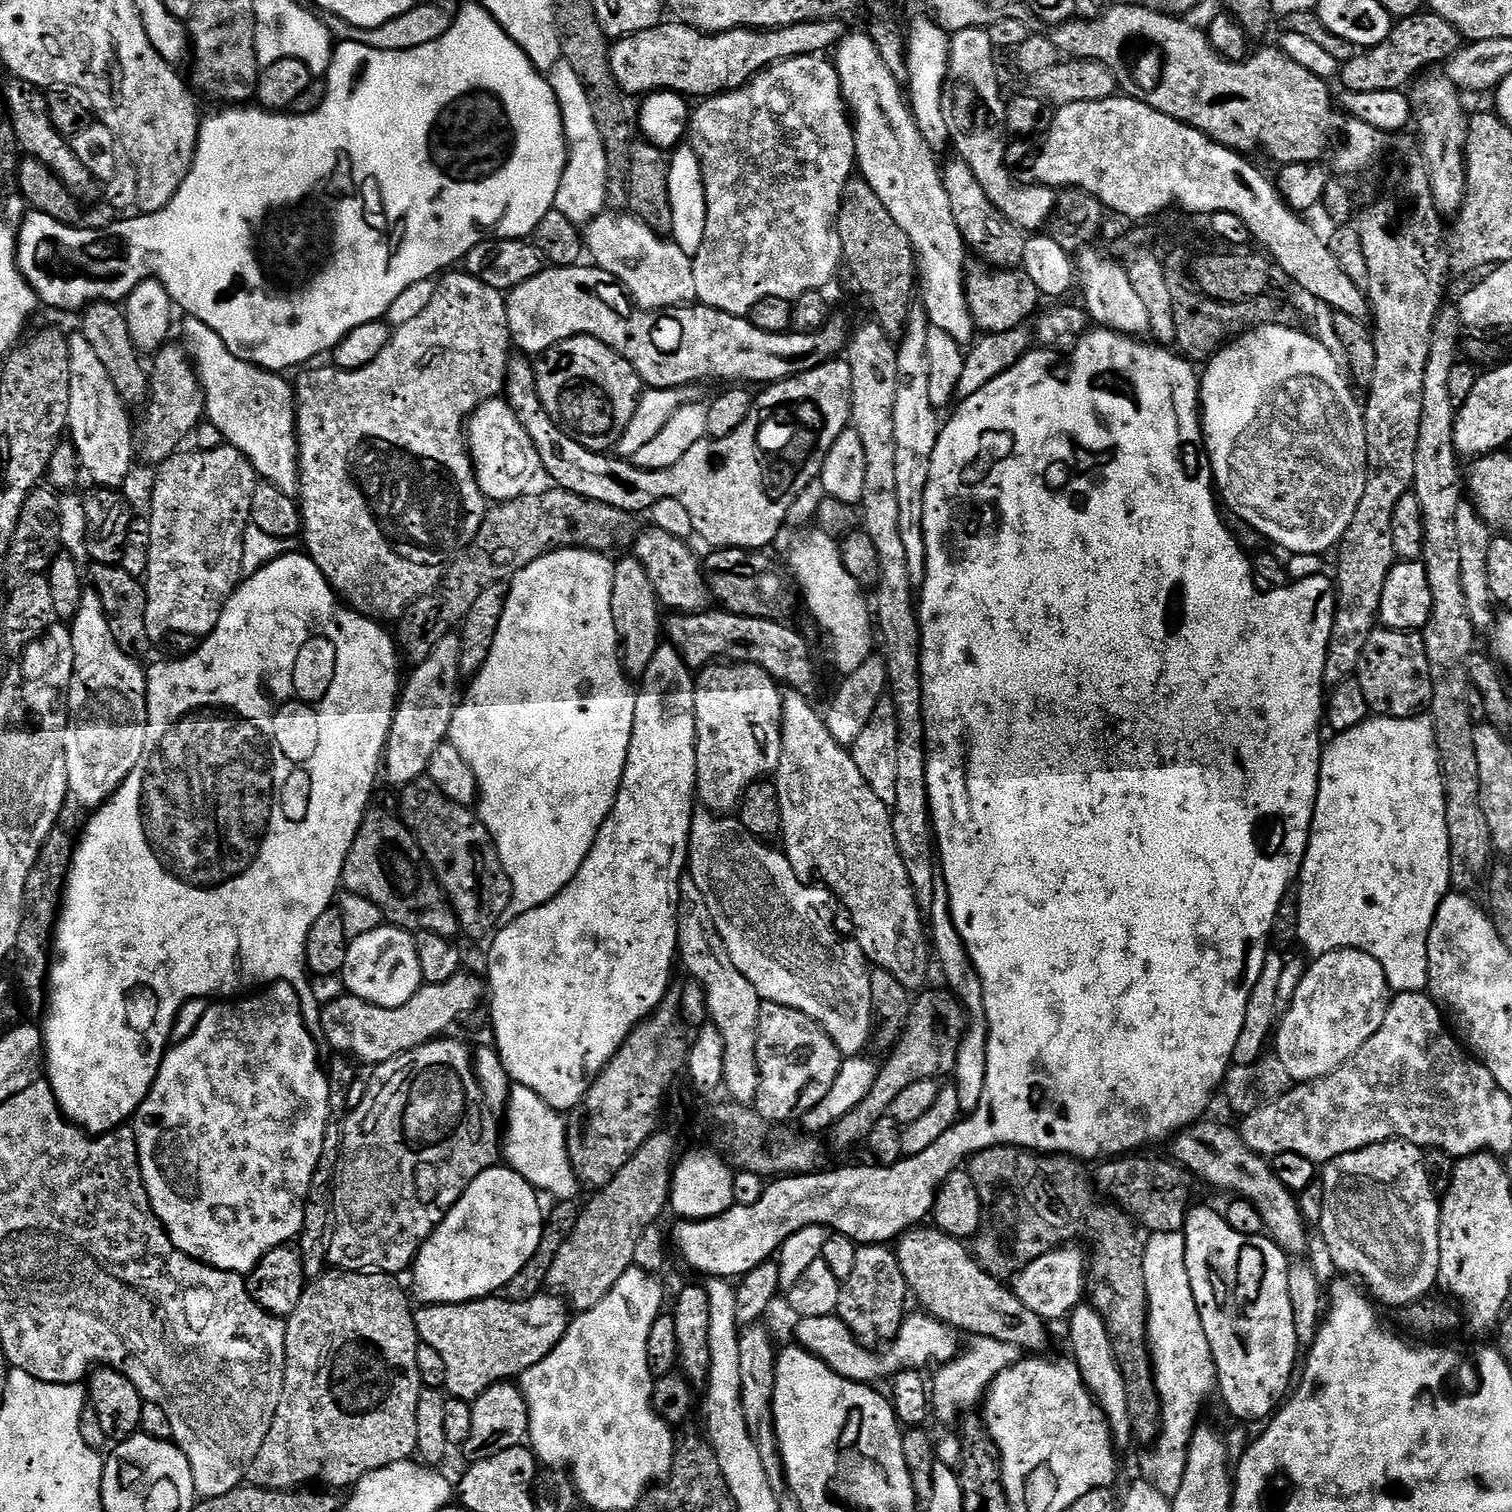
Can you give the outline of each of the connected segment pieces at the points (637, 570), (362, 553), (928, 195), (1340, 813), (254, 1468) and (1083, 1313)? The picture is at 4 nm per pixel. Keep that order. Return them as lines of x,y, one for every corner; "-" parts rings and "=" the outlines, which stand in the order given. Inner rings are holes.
634,556
619,560
613,567
614,582
611,584
611,613
614,615
615,629
618,630
621,640
622,659
626,672
632,669
632,666
642,666
644,672
649,668
650,662
653,661
654,654
662,643
662,616
660,620
660,603
653,590
653,584
641,566
639,560
-
644,650
652,652
644,664
=
452,270
439,281
434,298
426,306
426,310
419,314
418,318
411,319
393,331
386,350
382,350
382,354
378,354
374,362
356,368
353,372
335,366
316,368
313,372
301,371
301,376
294,380
294,391
298,401
296,435
300,461
298,503
302,517
302,541
304,540
305,546
308,547
305,548
307,555
311,556
318,570
328,579
332,591
352,611
377,622
399,621
408,615
413,606
421,603
425,596
429,596
443,585
449,568
471,548
488,514
490,504
476,480
473,458
466,451
466,421
487,400
495,400
505,391
510,359
508,348
512,347
512,336
508,332
508,301
505,293
498,291
494,286
486,286
486,282
474,278
468,272
=
852,32
847,33
839,44
837,45
834,52
834,63
836,66
836,72
839,74
840,88
843,90
844,101
847,104
847,107
851,110
853,119
854,119
854,131
856,133
855,138
855,152
857,160
857,169
859,175
869,184
870,188
878,195
878,198
894,221
902,231
908,236
912,247
914,248
914,253
917,259
918,265
918,274
920,277
920,292
922,288
922,307
928,316
929,323
931,327
944,330
948,336
952,337
961,346
971,345
976,338
976,327
973,322
973,316
970,314
969,302
967,297
967,287
966,284
966,269
968,266
968,261
966,262
966,254
968,254
968,247
964,241
964,238
954,221
954,215
952,213
952,206
950,206
950,199
948,197
948,192
946,192
943,175
941,174
942,170
940,164
938,166
936,160
938,160
936,153
926,142
925,138
922,137
921,131
917,126
916,120
913,118
912,109
905,98
905,95
902,91
902,86
899,81
896,80
894,74
888,70
888,66
882,60
878,48
876,48
873,40
867,34
862,32
862,34
852,34
=
1428,714
1407,717
1373,715
1354,728
1337,733
1332,739
1334,740
1329,744
1327,741
1323,745
1320,754
1320,781
1312,819
1312,833
1298,873
1300,909
1296,912
1296,936
1300,939
1301,946
1309,952
1309,957
1325,956
1343,948
1357,948
1380,963
1388,979
1388,987
1393,993
1424,992
1428,987
1428,932
1432,929
1439,904
1449,894
1452,883
1451,842
1446,822
1447,798
1437,746
1436,723
=
328,1270
325,1276
309,1283
304,1289
297,1308
286,1318
286,1338
282,1345
284,1357
284,1391
276,1407
276,1413
270,1426
270,1434
266,1434
266,1442
262,1442
262,1450
254,1458
246,1473
249,1485
257,1488
273,1490
296,1490
308,1486
311,1480
325,1480
336,1488
351,1489
367,1472
382,1470
391,1463
411,1459
417,1453
418,1400
423,1389
421,1374
418,1371
417,1350
420,1339
417,1334
415,1311
409,1293
400,1286
395,1275
369,1270
367,1272
345,1272
=
1081,1304
1068,1317
1068,1330
1072,1346
1072,1358
1089,1391
1095,1397
1106,1416
1113,1439
1119,1447
1131,1445
1133,1435
1128,1410
1126,1410
1126,1395
1124,1379
1113,1352
1112,1340
1105,1318
1095,1310
1093,1305
-
1122,1445
1122,1446
1121,1446

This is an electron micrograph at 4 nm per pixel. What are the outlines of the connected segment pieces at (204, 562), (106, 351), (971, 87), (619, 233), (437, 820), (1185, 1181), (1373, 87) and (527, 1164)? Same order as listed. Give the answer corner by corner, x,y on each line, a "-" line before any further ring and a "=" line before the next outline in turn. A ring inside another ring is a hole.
223,446
216,449
210,449
206,451
192,450
192,453
188,453
187,450
181,450
176,455
171,456
169,460
163,460
161,464
155,469
156,481
152,484
152,517
148,520
148,580
146,579
146,587
148,589
148,601
146,602
146,620
164,620
164,624
168,624
168,628
192,628
192,636
196,637
196,628
200,628
200,638
207,636
204,628
209,628
212,632
216,629
216,623
218,618
222,614
222,610
226,606
226,602
232,596
232,593
236,591
238,585
242,580
241,568
243,566
243,534
248,528
249,521
252,518
252,499
254,498
254,490
258,483
258,477
256,469
252,467
251,462
245,458
245,456
236,448
231,446
=
95,301
87,305
83,311
84,318
80,333
88,340
98,354
98,359
106,368
115,390
128,406
143,405
150,395
150,372
143,364
142,356
131,341
130,330
127,329
125,309
119,303
=
949,41
948,77
945,80
943,98
948,100
948,112
952,112
952,104
956,104
956,96
952,92
1000,92
992,96
992,104
984,112
972,113
972,124
979,123
979,128
956,128
956,132
949,136
951,143
956,144
957,155
970,166
976,180
980,183
991,204
1000,211
1004,218
1015,224
1023,231
1036,232
1051,219
1056,206
1057,191
1041,184
1023,182
1020,184
1012,180
1006,166
1006,104
1002,93
1000,68
996,64
992,68
992,84
956,84
956,76
960,76
960,44
=
601,214
593,218
582,232
586,252
592,255
591,263
604,272
614,274
614,278
624,286
633,305
645,310
678,308
688,306
696,300
694,286
693,257
687,256
671,239
655,232
648,224
643,224
631,214
=
421,778
412,784
403,785
401,792
404,793
400,796
399,815
420,844
421,850
424,851
424,859
431,866
436,881
442,886
453,910
456,911
461,933
465,937
473,936
476,940
482,939
483,936
491,937
504,920
504,912
508,903
512,901
512,883
502,866
502,858
498,854
490,830
471,807
451,801
429,778
=
1125,1154
1105,1159
1099,1165
1101,1168
1094,1172
1095,1187
1104,1191
1108,1195
1105,1197
1127,1212
1137,1225
1148,1227
1149,1233
1180,1232
1193,1203
1193,1177
1171,1159
1151,1160
1144,1155
1148,1154
=
1419,12
1410,18
1399,19
1389,32
1389,36
1379,45
1359,51
1354,59
1345,61
1338,74
1342,80
1341,87
1352,93
1373,93
1379,90
1401,91
1407,87
1422,71
1429,69
1430,64
1445,63
1462,46
1462,37
1452,23
1433,12
=
516,1084
511,1087
507,1120
508,1130
507,1132
505,1130
502,1140
502,1158
507,1167
514,1169
520,1177
526,1178
528,1184
538,1192
546,1192
560,1200
574,1199
579,1194
580,1188
582,1189
582,1184
569,1158
567,1119
555,1108
548,1106
545,1100
529,1087

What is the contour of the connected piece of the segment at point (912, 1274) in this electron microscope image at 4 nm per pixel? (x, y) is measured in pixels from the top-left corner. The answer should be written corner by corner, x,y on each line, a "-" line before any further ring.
917,1226
899,1237
894,1251
902,1274
906,1278
911,1295
919,1306
929,1316
941,1323
947,1324
957,1333
969,1332
970,1337
986,1337
1001,1340
1004,1343
1013,1343
1025,1354
1044,1354
1048,1348
1049,1325
1030,1306
1026,1306
1015,1294
1011,1287
1008,1288
997,1277
984,1271
979,1261
971,1251
968,1252
961,1241
948,1236
935,1226

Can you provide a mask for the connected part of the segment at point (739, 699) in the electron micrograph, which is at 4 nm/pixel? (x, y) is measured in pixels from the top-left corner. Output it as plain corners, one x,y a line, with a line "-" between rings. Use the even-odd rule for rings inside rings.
718,662
701,669
695,681
696,794
709,812
728,814
752,784
771,777
780,765
783,695
779,683
756,664

